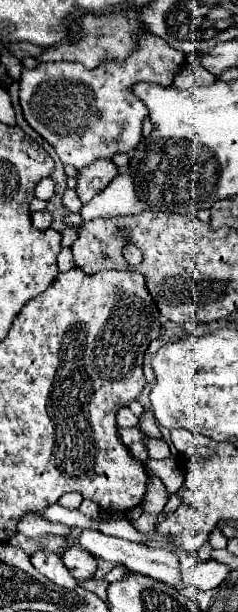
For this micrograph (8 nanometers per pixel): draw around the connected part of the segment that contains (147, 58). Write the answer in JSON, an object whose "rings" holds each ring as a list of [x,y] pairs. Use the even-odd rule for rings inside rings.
{"rings":[[[146,33],[146,37],[140,37],[136,51],[132,51],[124,61],[104,61],[92,71],[82,67],[80,63],[68,61],[44,63],[36,65],[34,69],[24,69],[20,79],[20,105],[24,119],[44,141],[54,147],[64,165],[74,165],[76,169],[82,169],[94,163],[94,159],[112,159],[112,155],[116,153],[128,153],[142,139],[142,121],[148,111],[146,105],[132,93],[132,85],[138,81],[172,85],[172,79],[176,71],[184,65],[184,59],[186,55],[172,49],[164,39]]]}

